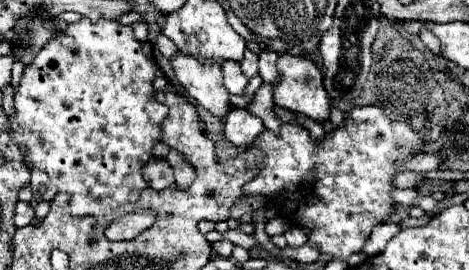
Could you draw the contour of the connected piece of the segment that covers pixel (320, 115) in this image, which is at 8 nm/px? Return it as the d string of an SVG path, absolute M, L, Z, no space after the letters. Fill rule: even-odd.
M283 54L279 56L279 74L281 74L281 80L279 84L275 86L273 90L273 96L275 96L275 104L279 108L285 108L289 112L295 112L295 114L303 114L319 124L327 122L329 120L329 114L331 114L331 100L323 88L323 74L321 74L321 68L303 58L303 56L291 56L291 54Z

